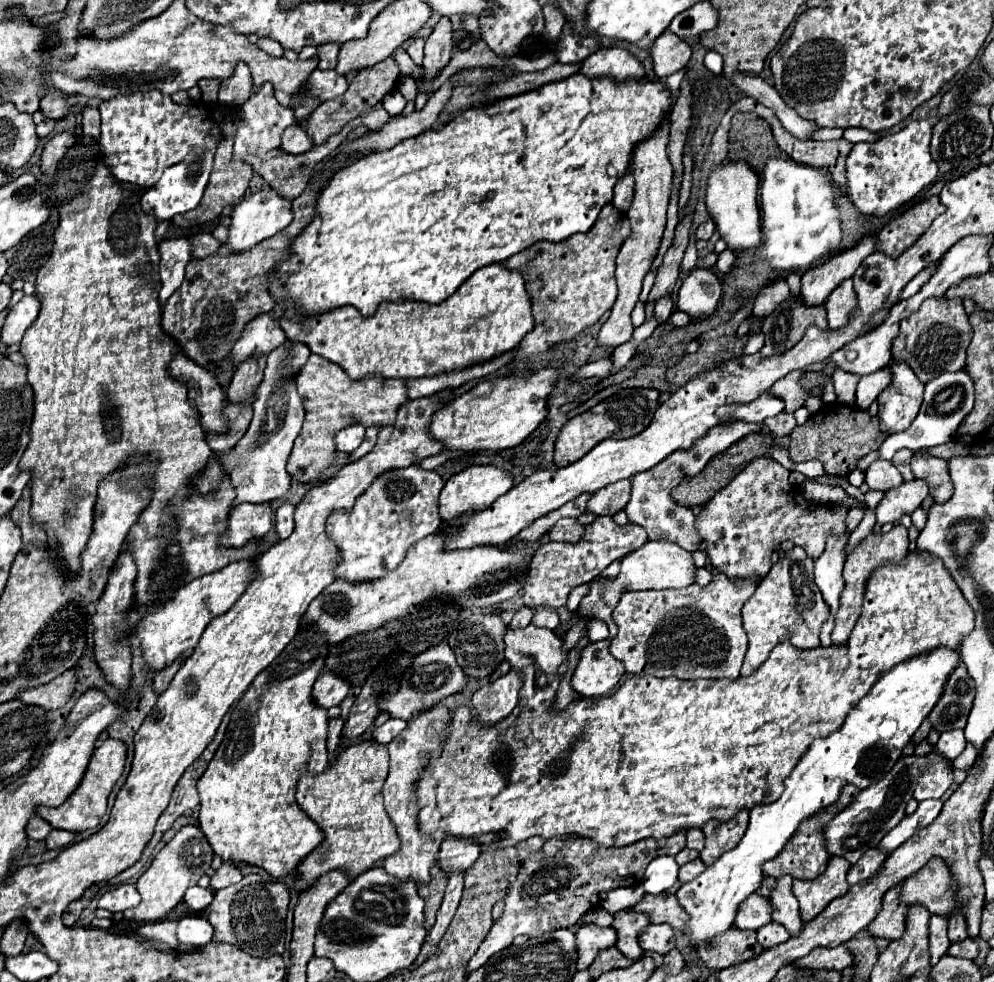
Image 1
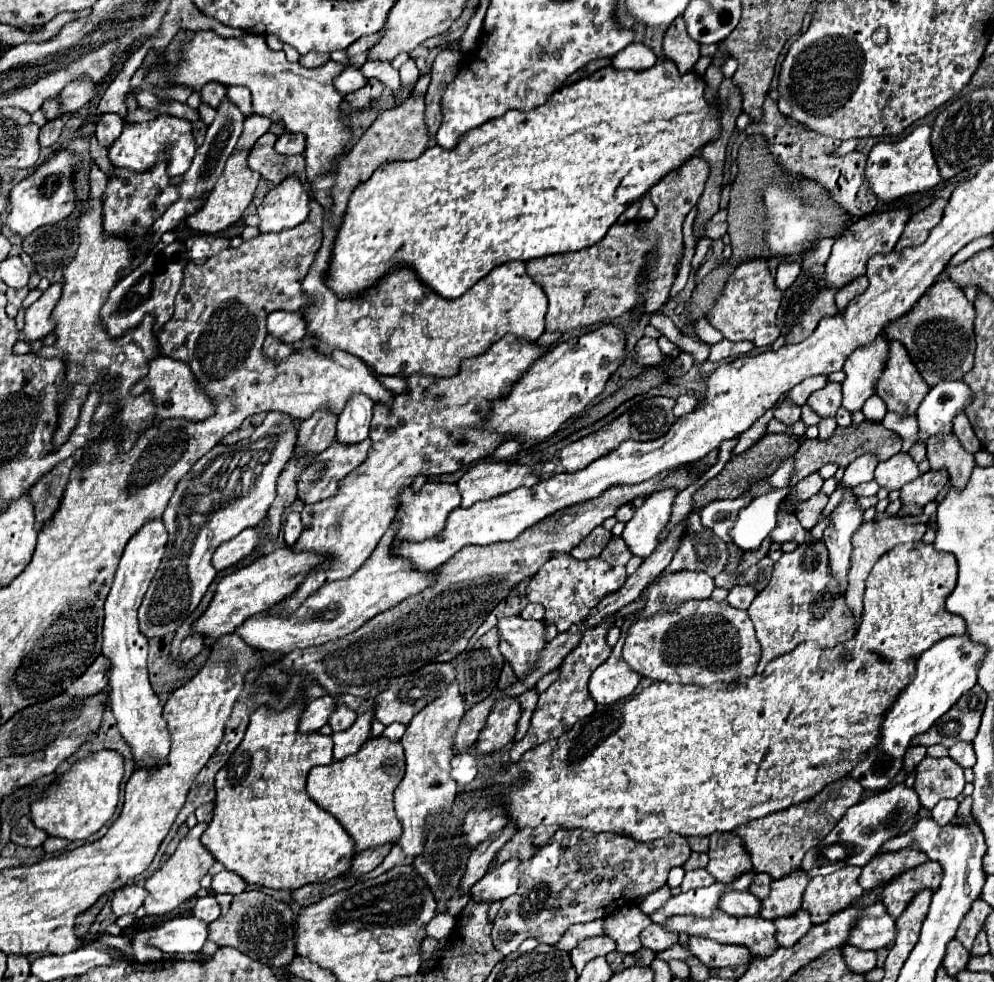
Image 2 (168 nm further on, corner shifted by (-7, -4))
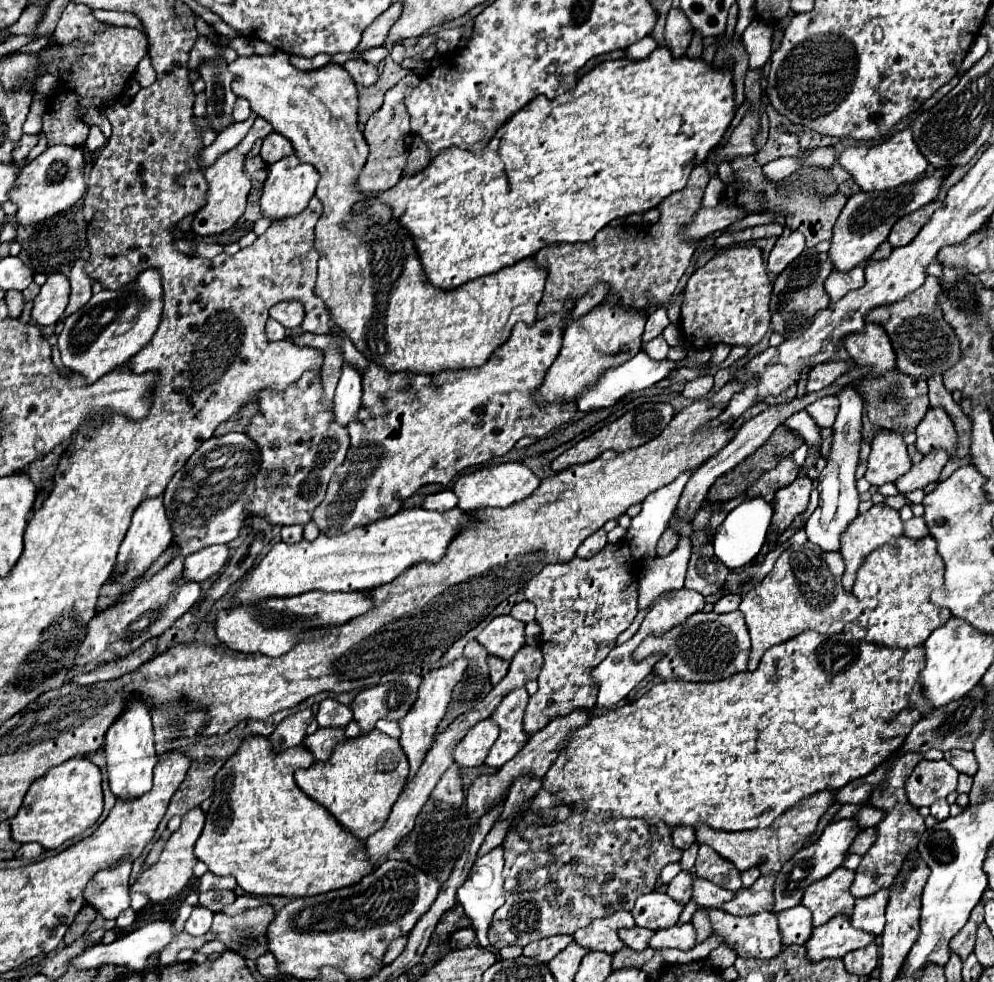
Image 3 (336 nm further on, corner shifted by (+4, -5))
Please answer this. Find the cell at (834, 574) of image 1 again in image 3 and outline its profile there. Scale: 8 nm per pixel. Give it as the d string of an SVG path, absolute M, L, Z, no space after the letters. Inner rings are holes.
M849 383L839 393L839 413L833 425L833 447L827 459L827 467L821 471L817 489L819 489L819 507L805 523L805 531L811 543L819 545L823 551L839 551L841 549L841 533L845 527L859 515L859 493L855 489L855 467L859 463L859 439L861 439L861 411L863 399L857 389Z

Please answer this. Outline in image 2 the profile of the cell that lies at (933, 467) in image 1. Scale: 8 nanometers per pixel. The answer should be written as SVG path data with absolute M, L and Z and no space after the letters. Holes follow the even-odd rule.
M950 432L948 436L936 436L936 440L928 440L926 446L928 446L926 458L930 460L930 468L948 470L950 484L954 488L964 488L976 462L974 456L962 448L956 434Z

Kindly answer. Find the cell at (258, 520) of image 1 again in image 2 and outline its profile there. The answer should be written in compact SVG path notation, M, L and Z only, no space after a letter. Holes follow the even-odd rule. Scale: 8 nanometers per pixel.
M248 528L246 532L240 532L230 542L218 546L218 550L212 556L212 566L220 572L238 564L242 558L246 558L256 550L258 542L260 542L260 528Z

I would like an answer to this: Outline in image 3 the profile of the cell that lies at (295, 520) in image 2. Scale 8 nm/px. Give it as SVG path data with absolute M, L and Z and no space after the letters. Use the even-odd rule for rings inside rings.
M285 525L281 529L281 539L285 543L299 543L303 539L303 527L301 525Z

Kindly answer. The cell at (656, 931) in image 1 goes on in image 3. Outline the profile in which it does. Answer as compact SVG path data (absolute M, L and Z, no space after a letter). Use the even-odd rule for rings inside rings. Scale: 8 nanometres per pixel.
M631 927L631 929L619 929L619 937L621 941L635 949L635 951L641 951L641 949L647 949L649 947L649 939L653 937L655 933L651 929L643 929L643 927Z

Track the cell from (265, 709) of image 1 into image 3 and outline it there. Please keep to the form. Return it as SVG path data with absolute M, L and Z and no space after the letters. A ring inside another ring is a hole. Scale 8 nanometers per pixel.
M247 735L237 753L233 753L215 775L211 807L203 833L195 843L195 857L203 861L211 873L233 875L245 893L259 897L307 897L357 883L373 867L365 857L363 841L351 837L349 831L345 831L323 805L311 801L293 779L299 767L311 767L313 763L313 753L305 745L275 753L269 737Z

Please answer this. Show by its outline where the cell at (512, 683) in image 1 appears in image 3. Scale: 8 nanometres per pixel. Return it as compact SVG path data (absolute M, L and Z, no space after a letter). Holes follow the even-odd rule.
M483 719L477 723L455 747L455 763L463 767L479 767L483 765L489 749L499 737L499 727L491 719Z

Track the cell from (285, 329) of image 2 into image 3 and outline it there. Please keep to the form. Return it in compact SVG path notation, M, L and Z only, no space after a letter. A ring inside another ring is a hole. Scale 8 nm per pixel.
M281 301L269 309L269 317L279 321L285 329L295 329L303 321L303 305L299 301Z

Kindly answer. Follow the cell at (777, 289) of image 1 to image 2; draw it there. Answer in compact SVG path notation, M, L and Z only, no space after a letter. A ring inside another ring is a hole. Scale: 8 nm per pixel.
M792 260L792 264L780 264L776 270L776 286L780 290L790 288L790 284L800 274L800 268L802 268L802 260Z

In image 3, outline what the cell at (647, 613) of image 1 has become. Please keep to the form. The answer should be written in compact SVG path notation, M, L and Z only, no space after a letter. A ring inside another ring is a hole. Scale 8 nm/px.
M739 611L733 613L693 613L681 625L661 633L661 635L647 635L637 649L633 651L633 659L641 661L651 655L659 655L661 659L653 665L653 673L659 675L663 681L717 681L739 671L747 671L749 661L749 633L745 619Z

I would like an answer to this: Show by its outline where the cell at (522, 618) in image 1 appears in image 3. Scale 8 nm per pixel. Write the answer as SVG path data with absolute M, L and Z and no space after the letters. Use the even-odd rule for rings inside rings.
M521 601L521 603L517 603L517 605L511 609L509 615L511 615L513 619L519 619L519 621L523 621L523 623L529 623L529 621L535 619L535 605L529 603L529 601Z

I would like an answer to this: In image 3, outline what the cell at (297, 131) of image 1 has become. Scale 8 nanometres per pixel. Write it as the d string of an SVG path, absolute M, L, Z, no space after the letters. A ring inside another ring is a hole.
M269 133L265 139L263 139L263 147L261 147L261 157L265 163L275 163L287 155L293 153L293 145L289 139L281 137L279 133Z

